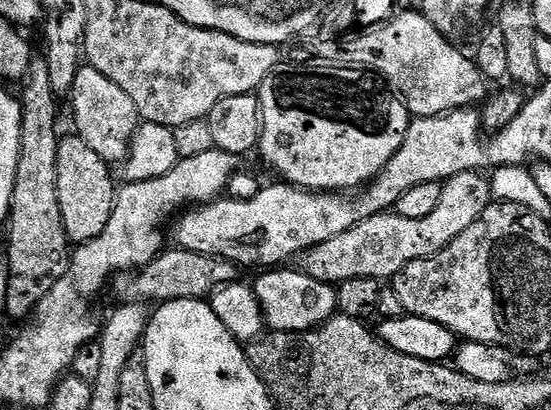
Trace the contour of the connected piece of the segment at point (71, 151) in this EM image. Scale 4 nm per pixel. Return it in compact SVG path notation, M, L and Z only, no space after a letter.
M69 133L69 136L61 139L57 168L59 169L59 209L63 212L63 229L67 229L70 244L80 245L95 241L95 237L103 233L107 221L111 221L111 213L117 200L119 187L118 184L113 184L114 168L107 161L103 161L99 153L94 153L87 145L87 141L83 141L83 137L79 137L76 133Z

